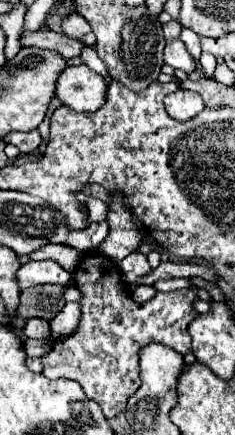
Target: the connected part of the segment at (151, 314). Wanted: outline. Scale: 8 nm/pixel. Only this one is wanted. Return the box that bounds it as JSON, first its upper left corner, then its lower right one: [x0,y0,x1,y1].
[42,255,198,419]

